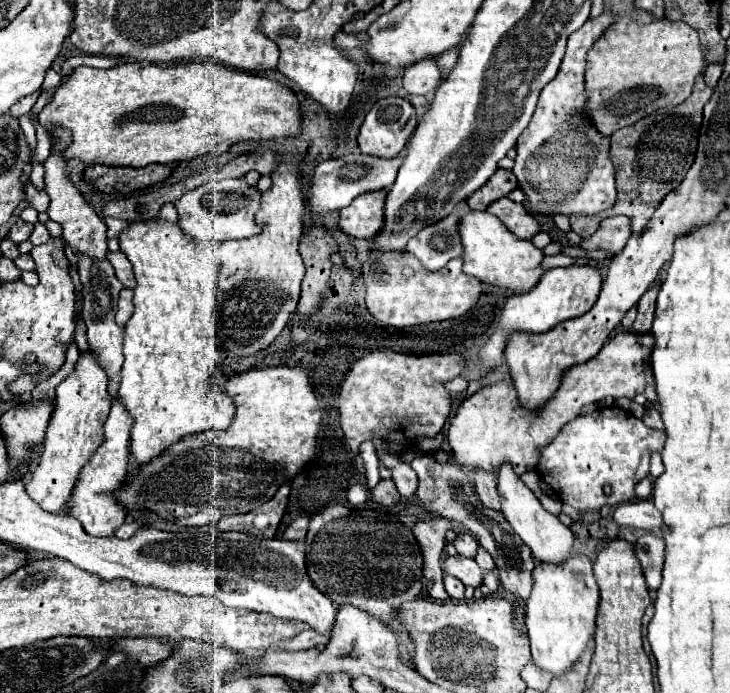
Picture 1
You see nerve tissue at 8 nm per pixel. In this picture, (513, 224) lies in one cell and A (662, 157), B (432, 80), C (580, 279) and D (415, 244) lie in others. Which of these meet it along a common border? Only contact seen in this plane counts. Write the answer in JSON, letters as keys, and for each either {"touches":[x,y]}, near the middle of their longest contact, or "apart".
{"A":"apart","B":"apart","C":"apart","D":"apart"}

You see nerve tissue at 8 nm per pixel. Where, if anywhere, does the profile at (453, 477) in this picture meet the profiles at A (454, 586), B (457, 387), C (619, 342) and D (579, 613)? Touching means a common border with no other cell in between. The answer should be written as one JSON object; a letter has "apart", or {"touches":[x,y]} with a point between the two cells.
{"A":"apart","B":"apart","C":{"touches":[460,467]},"D":{"touches":[532,581]}}

